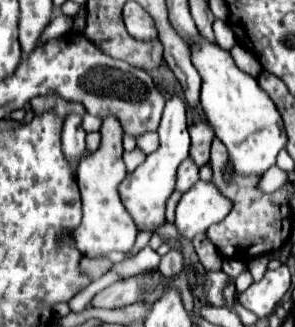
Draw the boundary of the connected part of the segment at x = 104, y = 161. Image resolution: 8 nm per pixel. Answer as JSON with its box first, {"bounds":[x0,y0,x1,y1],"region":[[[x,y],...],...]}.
{"bounds":[73,116,137,256],"region":[[[109,116],[101,124],[101,144],[95,152],[85,156],[77,168],[77,184],[81,190],[81,202],[83,202],[83,220],[79,228],[73,230],[73,238],[77,240],[77,248],[85,256],[99,256],[111,250],[127,252],[133,248],[137,228],[125,210],[125,206],[119,200],[117,186],[127,176],[125,164],[123,164],[123,128],[115,116]]]}

